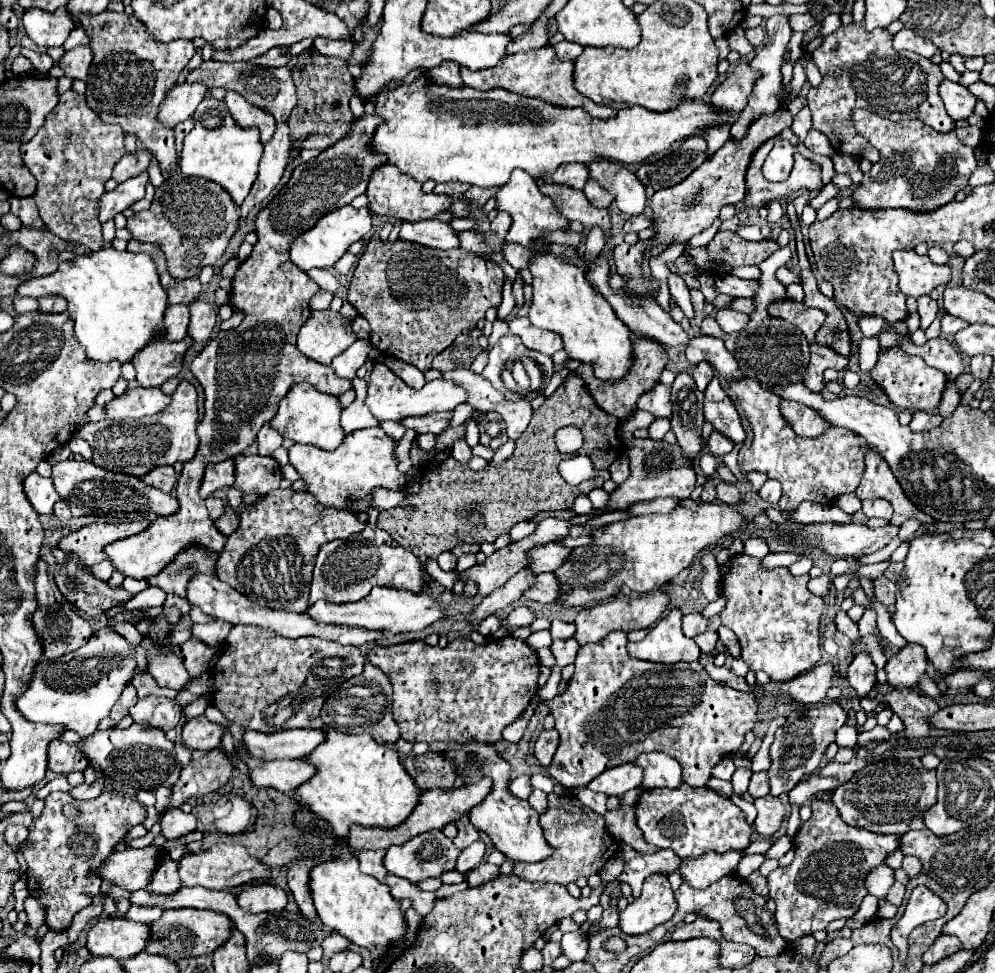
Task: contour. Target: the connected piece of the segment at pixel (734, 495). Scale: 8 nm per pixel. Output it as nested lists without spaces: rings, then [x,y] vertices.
[[[720,482],[718,484],[718,500],[724,502],[724,504],[738,504],[742,498],[740,498],[740,490],[736,484],[726,484],[726,482]]]

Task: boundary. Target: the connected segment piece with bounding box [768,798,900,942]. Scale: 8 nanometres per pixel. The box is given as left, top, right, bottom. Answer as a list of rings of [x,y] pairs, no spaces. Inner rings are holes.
[[[820,798],[812,800],[812,818],[800,826],[800,832],[794,836],[794,850],[796,856],[790,866],[778,868],[768,876],[770,884],[770,898],[776,904],[776,920],[778,920],[778,932],[788,942],[802,938],[806,934],[812,934],[816,930],[824,930],[832,920],[836,918],[852,918],[862,902],[862,898],[868,894],[864,888],[866,874],[884,864],[884,858],[894,852],[900,846],[900,836],[882,836],[872,834],[862,828],[852,828],[842,822],[836,806],[830,802],[824,802]]]

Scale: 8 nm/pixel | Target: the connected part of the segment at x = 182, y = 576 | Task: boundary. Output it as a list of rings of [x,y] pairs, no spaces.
[[[188,548],[180,552],[178,558],[172,564],[168,564],[168,568],[164,568],[158,576],[148,578],[148,584],[184,598],[188,580],[198,572],[212,574],[216,560],[218,560],[218,554],[204,552],[202,548]]]

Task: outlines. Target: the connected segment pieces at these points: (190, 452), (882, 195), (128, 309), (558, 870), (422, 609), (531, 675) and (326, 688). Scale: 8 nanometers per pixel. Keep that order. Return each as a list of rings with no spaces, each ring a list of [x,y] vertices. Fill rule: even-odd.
[[[182,380],[178,390],[172,394],[172,402],[160,414],[144,416],[140,422],[135,421],[136,426],[132,424],[132,420],[102,420],[96,424],[88,422],[78,428],[73,437],[81,438],[90,444],[92,462],[96,462],[96,466],[104,466],[104,470],[116,470],[134,478],[144,478],[144,474],[148,474],[148,470],[154,470],[156,466],[172,466],[176,462],[188,462],[194,458],[198,448],[196,396],[196,388]]]
[[[854,110],[856,130],[880,150],[880,162],[864,174],[864,182],[854,190],[860,208],[906,208],[932,212],[954,200],[956,192],[968,186],[968,178],[976,168],[974,150],[962,144],[956,132],[936,132],[924,122],[902,120],[892,122],[868,110]]]
[[[102,248],[90,256],[76,258],[76,262],[62,262],[54,274],[32,278],[20,284],[16,292],[18,296],[34,298],[48,294],[64,296],[68,300],[68,312],[76,322],[76,338],[84,346],[86,356],[96,362],[130,362],[134,354],[164,332],[168,294],[158,280],[156,264],[150,254]]]
[[[548,796],[548,810],[540,816],[540,826],[548,844],[554,848],[554,854],[542,862],[526,864],[516,862],[514,874],[528,880],[528,882],[556,882],[556,884],[570,884],[578,876],[592,876],[598,874],[600,868],[618,852],[618,844],[614,846],[614,838],[608,834],[604,826],[602,814],[592,812],[584,806],[576,796]]]
[[[376,586],[376,590],[372,590],[372,594],[368,594],[368,598],[362,598],[360,602],[328,604],[320,600],[312,608],[308,608],[308,614],[318,622],[326,624],[346,624],[368,630],[384,630],[386,634],[400,634],[400,632],[422,632],[432,622],[444,618],[446,608],[440,602],[436,602],[426,590],[422,590],[420,594],[412,594],[408,590],[388,590]]]
[[[460,636],[452,640],[444,650],[438,646],[428,646],[422,640],[396,644],[396,646],[376,646],[370,650],[368,660],[382,668],[388,674],[392,684],[392,714],[400,724],[402,738],[408,742],[484,742],[494,744],[502,740],[502,730],[512,724],[530,704],[530,700],[538,694],[538,674],[540,664],[536,652],[518,638],[490,640],[484,646],[478,646],[470,640],[470,636]]]
[[[234,626],[226,638],[224,652],[212,668],[214,674],[214,706],[242,728],[254,730],[250,726],[258,726],[262,732],[278,732],[284,728],[322,728],[324,722],[320,718],[320,708],[324,700],[346,680],[360,674],[364,670],[366,658],[356,646],[342,646],[322,638],[282,638],[276,632],[259,626]]]

